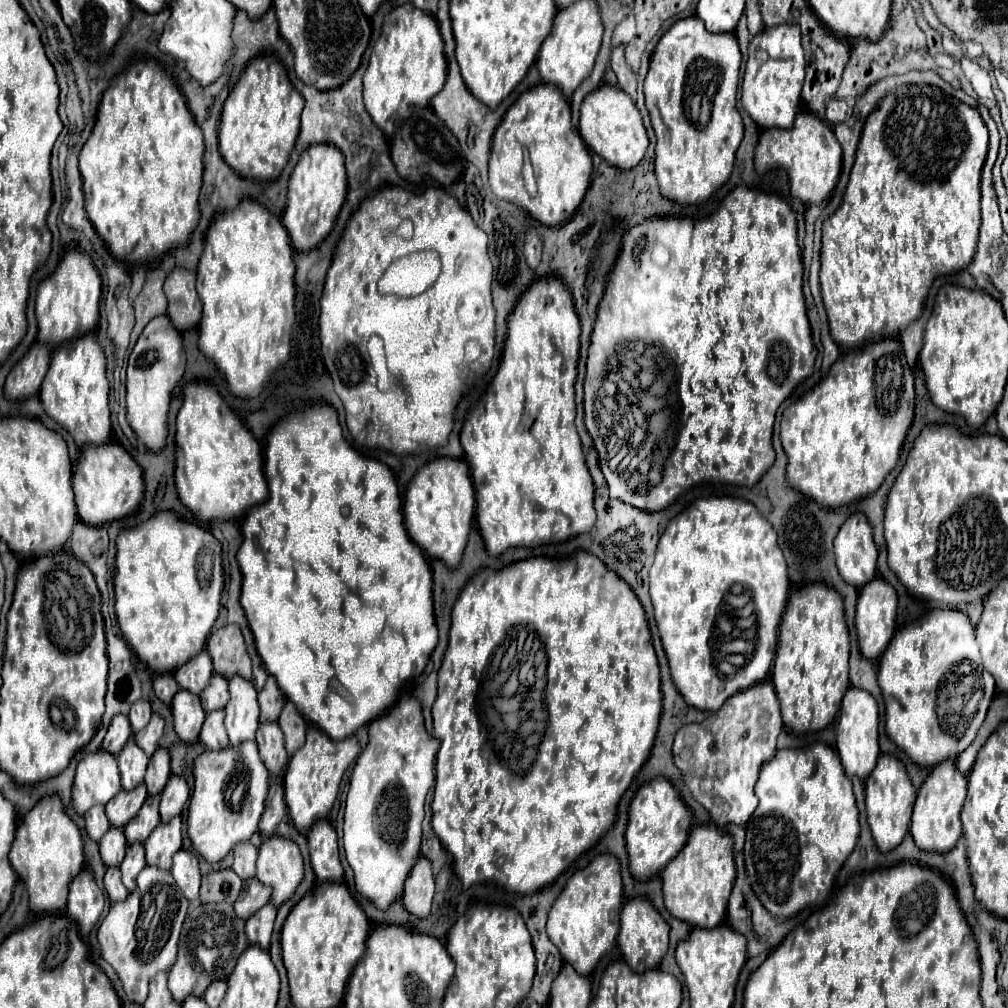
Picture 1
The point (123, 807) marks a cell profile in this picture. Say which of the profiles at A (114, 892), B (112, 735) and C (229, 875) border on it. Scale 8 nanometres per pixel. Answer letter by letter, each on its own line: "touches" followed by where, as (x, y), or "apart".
A: apart
B: apart
C: apart

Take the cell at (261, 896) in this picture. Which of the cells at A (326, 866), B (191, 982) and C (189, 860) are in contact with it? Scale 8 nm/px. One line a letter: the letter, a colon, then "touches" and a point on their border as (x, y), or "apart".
A: apart
B: touches (236, 913)
C: apart

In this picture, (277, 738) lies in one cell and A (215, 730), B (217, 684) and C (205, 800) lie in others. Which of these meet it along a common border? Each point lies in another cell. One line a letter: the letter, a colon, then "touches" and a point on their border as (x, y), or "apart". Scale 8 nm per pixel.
A: apart
B: apart
C: touches (262, 759)

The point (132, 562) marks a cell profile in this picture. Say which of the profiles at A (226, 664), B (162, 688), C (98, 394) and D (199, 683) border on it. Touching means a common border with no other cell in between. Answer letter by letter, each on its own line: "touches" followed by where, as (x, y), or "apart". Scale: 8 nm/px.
A: touches (208, 638)
B: touches (162, 673)
C: apart
D: touches (188, 661)

